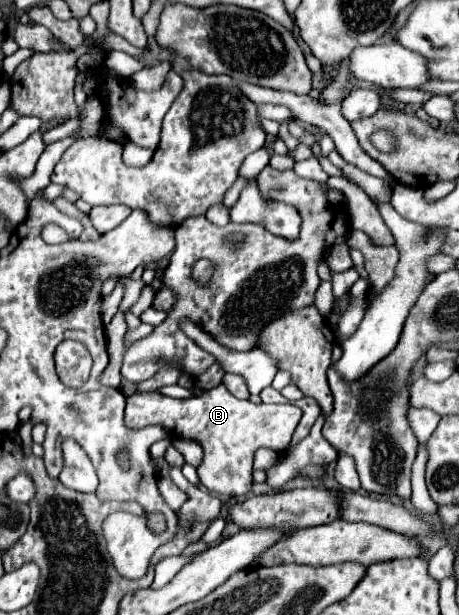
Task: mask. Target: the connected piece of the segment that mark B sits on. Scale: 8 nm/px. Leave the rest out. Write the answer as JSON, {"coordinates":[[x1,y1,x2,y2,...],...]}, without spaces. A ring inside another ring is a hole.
{"coordinates":[[224,384,186,400,170,398,158,392,142,392,132,394,126,402,126,426,130,430,162,424,170,436,198,442,204,450,202,466,198,466,202,484,208,490,230,496,240,496,250,490,254,452,258,448,270,448,276,454,282,454,288,448,298,423,299,408,294,404,254,404,250,400,238,400,226,390]]}

